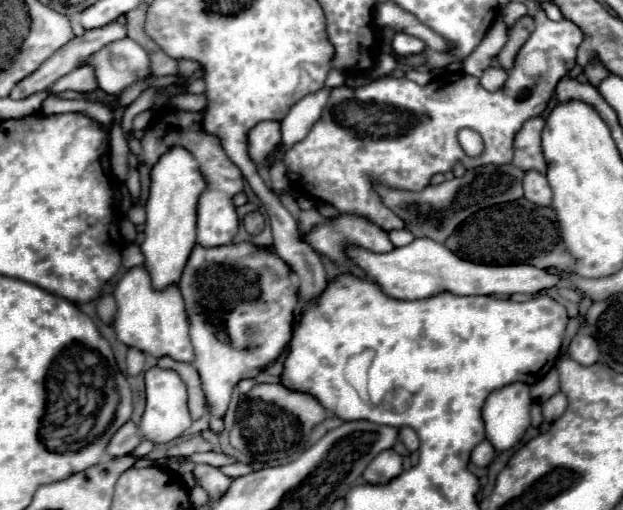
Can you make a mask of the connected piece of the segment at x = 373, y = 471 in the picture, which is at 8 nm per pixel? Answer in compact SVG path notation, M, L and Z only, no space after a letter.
M394 450L380 452L364 470L364 480L370 484L386 484L402 472L402 456Z

